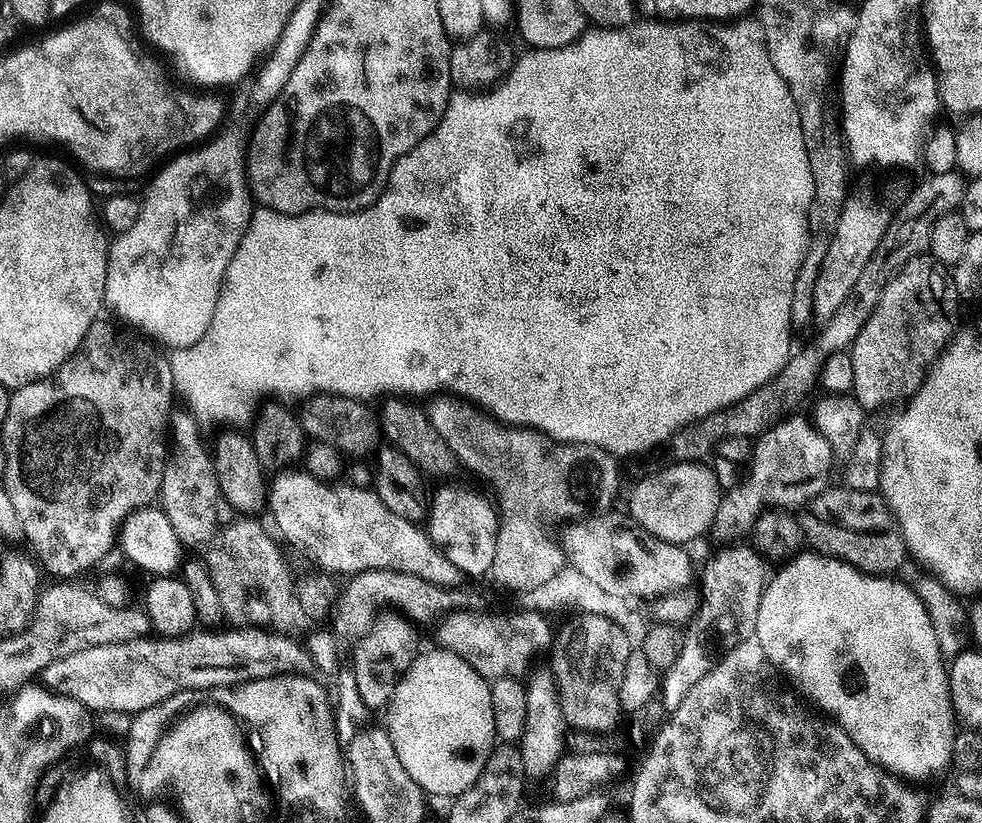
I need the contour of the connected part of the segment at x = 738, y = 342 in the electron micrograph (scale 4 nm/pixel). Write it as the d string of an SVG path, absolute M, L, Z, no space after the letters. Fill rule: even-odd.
M644 18L644 19L648 19L648 20L644 20L644 21L642 21L642 20L643 20L643 19L641 19L641 20L640 20L640 21L639 21L639 22L633 22L633 23L631 23L631 24L629 24L629 25L628 25L628 27L626 27L626 28L597 28L597 27L595 27L595 26L592 26L592 27L589 27L589 28L588 28L588 29L587 29L587 30L586 30L586 31L585 31L585 32L583 32L583 33L582 33L582 35L580 35L580 36L579 36L579 37L578 37L578 39L576 39L576 40L575 40L575 41L574 41L574 43L573 43L573 44L567 44L567 45L566 45L566 46L562 46L562 47L561 47L561 48L537 48L537 49L535 49L535 50L528 50L528 51L525 51L525 53L526 53L526 54L525 54L525 56L524 56L524 57L522 57L522 58L521 58L521 60L520 60L520 57L519 57L519 59L517 59L517 60L516 60L516 61L515 61L515 63L513 63L513 65L512 65L512 68L511 68L511 70L509 70L509 71L508 71L508 74L507 74L507 76L505 76L505 77L504 77L504 79L503 79L503 80L501 80L501 81L499 81L499 82L497 82L497 83L495 83L495 84L493 84L493 85L491 85L491 87L489 87L489 88L488 88L488 89L487 89L487 90L456 90L456 91L453 91L453 93L452 93L452 95L451 95L451 96L449 96L449 98L448 98L448 105L447 105L447 106L446 106L446 110L445 110L445 111L444 111L444 113L443 113L443 114L442 114L442 118L441 118L441 119L440 119L440 121L439 121L439 122L438 122L438 126L437 126L437 127L436 127L436 128L435 128L435 129L434 129L434 130L433 130L433 132L432 132L432 133L430 133L430 134L429 134L429 136L427 136L427 137L426 137L426 138L422 138L422 142L418 142L418 146L414 146L414 150L410 150L410 151L409 151L409 152L407 152L407 154L405 154L405 156L403 156L403 157L402 157L402 158L398 158L398 162L397 162L397 163L396 163L396 165L395 165L395 166L393 166L393 168L392 168L392 173L390 173L390 175L388 175L388 187L387 187L387 188L385 188L385 189L384 189L384 191L383 191L383 192L381 192L381 194L380 194L380 196L379 196L379 198L378 198L378 199L377 199L377 200L376 200L376 201L375 201L375 202L373 202L373 203L372 203L372 205L370 205L370 207L368 207L368 208L363 208L363 209L362 209L362 210L358 210L358 211L357 211L357 212L325 212L325 211L323 211L323 210L313 210L313 211L311 211L311 212L303 212L303 213L302 213L302 214L298 214L298 215L297 215L297 216L287 216L287 215L286 215L286 214L282 214L282 213L281 213L281 212L275 212L275 211L274 211L274 210L270 210L270 209L269 209L269 208L262 208L262 207L257 207L257 208L256 208L256 209L255 209L255 211L253 211L253 213L252 213L252 217L251 217L251 218L250 218L250 222L249 222L249 223L248 223L248 225L247 225L247 226L246 226L246 230L245 230L245 231L244 231L244 233L243 233L243 234L242 234L242 242L241 242L241 243L240 243L240 245L239 245L239 246L238 246L238 250L237 250L237 251L236 251L236 253L235 253L235 254L234 254L234 258L233 258L233 259L232 259L232 261L231 261L231 262L230 262L230 266L229 266L229 267L228 267L228 273L226 273L226 274L225 274L225 275L224 275L224 284L223 284L223 286L222 286L222 287L221 287L221 288L220 288L220 297L219 297L219 298L218 298L218 302L217 302L217 303L216 303L216 309L215 309L215 310L214 310L214 318L213 318L213 319L212 319L212 321L211 321L211 322L210 322L210 326L209 326L209 327L208 327L208 329L207 329L207 330L206 330L206 334L202 334L202 338L201 338L201 339L200 339L200 340L199 340L199 341L198 341L198 342L194 342L194 346L190 346L190 347L189 347L189 348L177 348L177 349L175 349L175 351L173 351L173 352L172 352L172 353L171 353L171 356L170 356L170 359L171 359L171 362L172 362L172 382L173 382L173 385L174 385L174 388L175 388L175 391L176 391L176 392L177 392L177 393L180 393L180 392L182 392L182 393L183 393L183 394L184 394L184 395L185 395L185 396L186 396L186 400L187 400L187 402L188 402L188 403L189 403L189 404L187 404L187 405L188 405L188 406L189 406L189 407L190 407L190 411L192 411L192 412L193 412L193 413L194 413L194 414L195 414L195 415L196 415L196 419L197 419L197 420L199 420L199 421L201 421L201 422L207 422L207 420L230 420L230 421L231 421L231 422L232 422L232 423L234 423L234 424L231 424L231 425L234 425L234 426L244 426L244 425L247 425L247 424L248 424L248 423L249 423L249 421L251 421L251 420L252 420L252 419L253 419L253 416L254 416L254 413L255 413L255 412L256 412L256 411L257 411L257 408L258 408L258 405L259 405L259 404L260 404L260 403L261 403L261 400L262 400L262 399L263 399L263 398L264 398L264 397L262 397L262 396L264 396L264 395L266 395L266 394L267 394L267 393L268 393L268 394L272 394L272 393L274 393L274 392L277 392L277 394L278 394L278 395L280 395L280 396L277 396L277 397L280 397L280 398L288 398L288 397L284 397L284 396L300 396L300 397L299 397L299 398L307 398L307 397L309 397L309 396L311 396L311 395L313 395L313 394L327 394L327 395L330 395L330 396L345 396L345 397L346 397L346 398L350 398L350 399L351 399L351 400L358 400L358 401L361 401L361 402L368 402L368 399L370 399L370 398L371 398L371 396L380 396L380 395L381 395L381 396L380 396L380 397L383 397L383 396L384 396L384 395L385 395L385 394L399 394L399 395L400 395L400 396L401 396L401 397L404 397L404 398L420 398L420 397L416 397L416 396L428 396L428 395L430 395L430 394L431 394L431 392L448 392L448 393L444 393L444 394L451 394L451 395L452 395L452 396L453 396L453 397L456 397L456 398L459 398L459 399L460 399L460 400L461 400L461 401L464 401L464 402L467 402L467 403L468 403L468 404L469 404L469 405L472 405L472 406L475 406L475 407L476 407L476 408L477 408L477 409L480 409L480 410L483 410L483 411L484 411L484 412L485 412L485 413L487 413L487 415L488 415L488 416L490 416L490 417L491 417L491 418L492 418L492 419L493 419L493 420L496 420L496 421L499 421L499 422L500 422L500 423L502 423L502 424L504 424L504 425L507 425L507 426L511 426L511 427L513 427L513 428L528 428L528 429L531 429L531 430L532 430L532 431L533 431L533 432L540 432L540 433L541 433L541 435L543 435L543 436L546 436L546 437L548 437L548 439L549 439L549 440L558 440L558 441L560 441L560 443L562 443L562 444L589 444L589 445L590 445L590 446L598 446L598 447L599 447L599 448L601 448L601 449L602 449L602 450L606 450L606 451L607 451L607 452L608 452L608 453L610 453L610 455L611 455L611 456L615 456L615 457L617 457L617 458L623 458L623 456L640 456L640 455L642 455L642 454L643 454L643 452L652 452L652 451L654 451L654 450L655 450L655 448L656 448L656 447L658 447L658 446L659 446L659 444L664 444L664 445L667 445L667 444L668 444L668 443L669 443L669 441L671 441L671 439L672 439L672 437L673 437L673 436L677 436L677 435L678 435L678 433L679 433L679 432L680 432L680 431L681 431L681 430L683 430L683 428L689 428L689 427L691 427L691 425L692 425L692 424L696 424L696 423L697 423L697 422L699 422L699 420L704 420L704 419L705 419L705 418L706 418L706 417L707 417L707 416L709 416L709 415L710 415L710 414L714 414L714 413L715 413L715 412L718 412L718 411L720 411L720 410L722 410L722 409L723 409L723 408L729 408L729 407L730 407L730 406L734 406L734 405L735 405L735 404L737 404L737 402L739 402L739 401L740 401L740 400L741 400L741 399L742 399L742 398L746 398L746 396L747 396L747 395L748 395L748 394L750 394L750 393L751 393L751 392L753 392L753 391L754 391L754 390L758 390L758 389L759 389L759 388L761 388L761 386L763 386L763 385L764 385L764 384L768 384L768 383L769 383L769 382L770 382L770 381L771 381L771 380L772 380L772 379L773 379L773 378L774 378L774 377L776 377L776 375L777 375L777 373L779 373L779 372L780 372L780 371L782 371L782 370L783 370L783 369L784 369L784 368L785 368L785 366L786 366L786 365L787 365L787 364L788 364L788 362L789 362L789 359L790 359L790 357L791 357L791 356L792 356L792 355L793 355L793 352L794 352L794 349L792 349L792 331L794 331L794 325L793 325L793 323L792 323L792 299L793 299L793 298L794 298L794 282L795 282L795 281L796 281L796 279L797 279L797 278L798 278L798 270L799 270L799 269L800 269L800 267L801 267L801 266L802 266L802 258L803 258L803 257L804 257L804 255L805 255L805 254L806 254L806 250L807 250L807 249L808 249L808 215L809 215L809 214L810 214L810 202L811 202L811 201L812 201L812 199L813 199L813 198L814 198L814 174L810 174L810 158L806 158L806 146L805 146L805 145L804 145L804 139L803 139L803 138L802 138L802 126L801 126L801 125L800 125L800 119L799 119L799 118L798 118L798 110L797 110L797 109L796 109L796 106L795 106L795 104L793 104L793 103L792 103L792 95L791 95L791 94L790 94L790 90L789 90L789 89L788 89L788 87L787 87L787 86L786 86L786 82L782 82L782 74L778 74L778 70L774 70L774 62L770 62L770 54L769 54L769 53L768 53L768 51L767 51L767 50L766 50L766 42L765 42L765 41L764 41L764 30L763 30L763 28L761 28L761 27L760 27L760 25L759 25L759 23L756 23L756 22L752 22L752 24L750 24L750 23L748 23L748 22L750 22L750 21L748 21L748 20L744 20L744 21L741 21L741 22L738 22L738 23L735 23L735 24L734 24L734 25L733 25L733 26L720 26L720 27L717 27L717 28L720 28L720 29L718 29L718 30L717 30L717 32L716 32L716 36L715 36L715 34L714 34L714 33L712 33L712 32L707 32L707 30L706 30L706 29L704 29L704 28L707 28L707 27L705 27L705 25L704 25L704 24L703 24L703 23L700 23L700 22L665 22L665 21L663 21L663 20L661 20L661 19L659 19L659 18Z

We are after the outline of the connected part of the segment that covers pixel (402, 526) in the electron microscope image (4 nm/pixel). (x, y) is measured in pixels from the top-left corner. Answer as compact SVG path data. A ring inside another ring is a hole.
M280 470L276 477L271 477L268 484L268 499L266 501L267 511L272 511L272 520L276 523L275 531L281 532L284 535L283 543L289 544L292 548L297 548L304 556L309 556L313 560L317 569L333 574L341 574L340 572L348 572L347 574L355 574L358 572L365 572L366 570L394 570L402 574L414 574L418 578L426 578L426 582L434 582L443 588L452 588L456 586L459 580L462 580L462 574L456 566L454 566L448 558L443 556L440 549L433 543L432 539L428 537L427 531L417 521L407 520L402 518L402 514L394 514L394 510L390 510L390 506L386 506L386 502L382 502L382 498L378 498L378 494L372 488L359 488L347 482L329 482L327 480L319 480L303 470Z

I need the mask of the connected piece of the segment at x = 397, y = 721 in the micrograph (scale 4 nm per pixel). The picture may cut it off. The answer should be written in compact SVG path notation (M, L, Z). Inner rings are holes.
M433 646L429 652L421 651L410 666L410 670L406 670L406 674L400 677L400 682L392 695L392 701L386 709L386 715L388 715L386 731L390 742L394 742L394 751L398 753L398 759L402 761L402 767L406 769L406 774L410 774L410 778L414 778L414 782L418 782L418 786L423 792L432 798L435 798L435 796L455 798L462 795L466 790L470 790L470 786L474 786L474 782L478 782L478 778L484 773L486 762L498 740L495 734L494 713L491 705L491 683L484 680L482 674L478 674L478 670L474 670L474 666L470 666L470 662L466 662L458 654L439 646Z

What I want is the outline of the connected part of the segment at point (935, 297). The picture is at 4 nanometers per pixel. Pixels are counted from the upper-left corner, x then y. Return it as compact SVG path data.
M931 255L906 262L886 290L882 290L874 314L866 318L866 326L862 326L852 343L854 386L851 395L856 401L865 410L872 410L887 404L899 405L913 396L928 376L936 357L956 335L961 323L960 307L962 304L949 273Z

